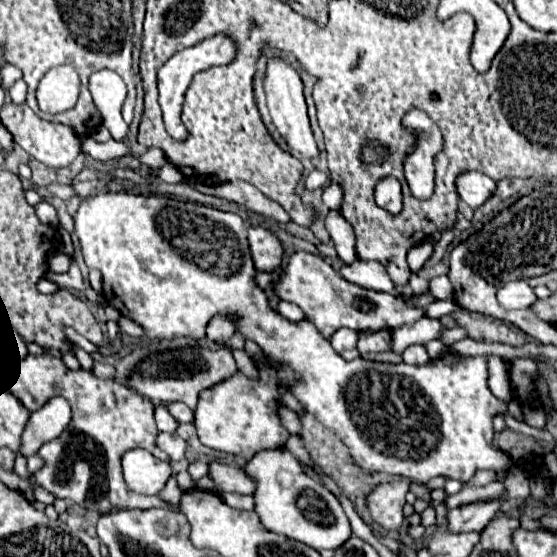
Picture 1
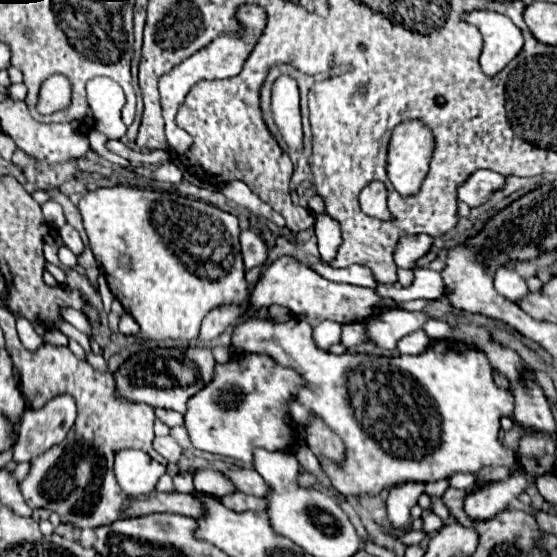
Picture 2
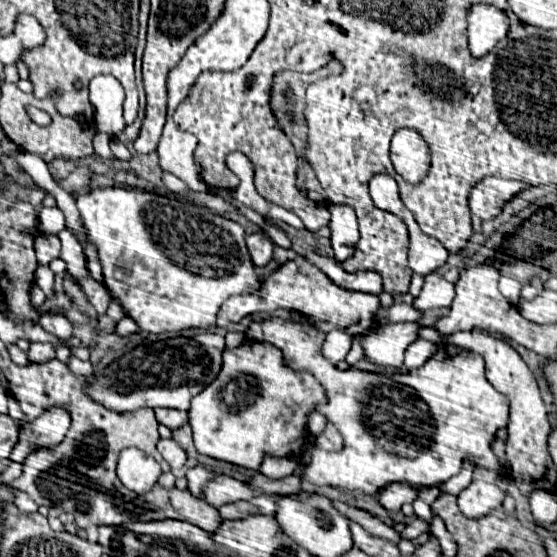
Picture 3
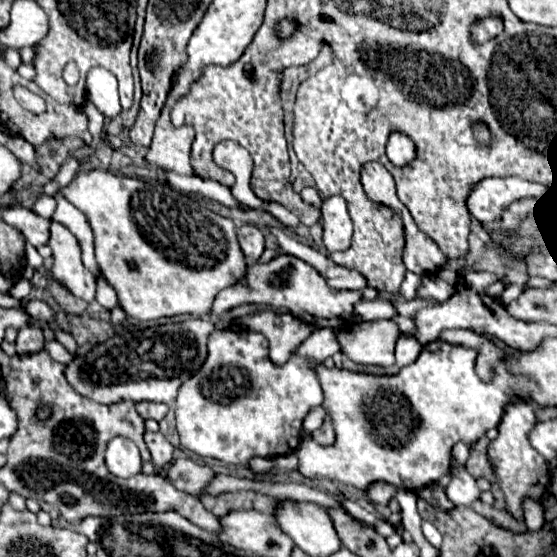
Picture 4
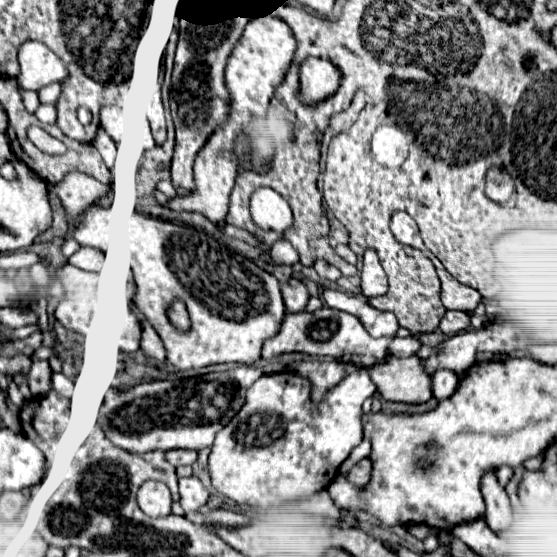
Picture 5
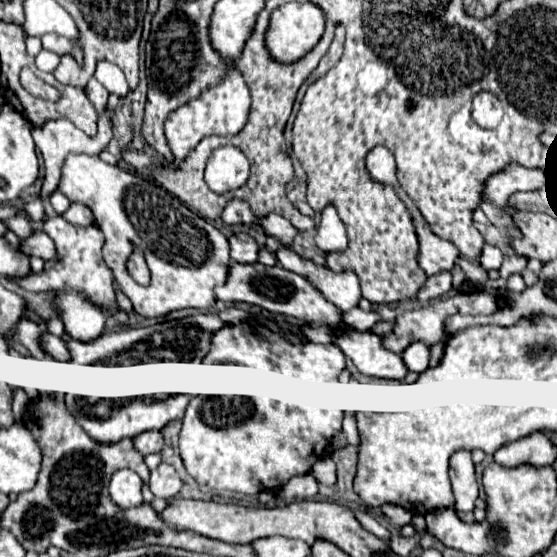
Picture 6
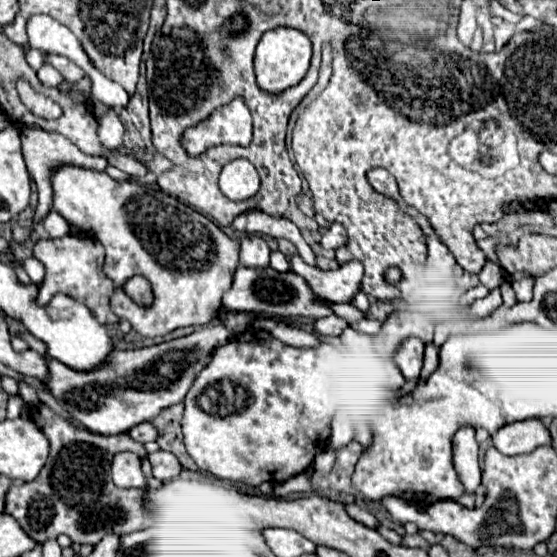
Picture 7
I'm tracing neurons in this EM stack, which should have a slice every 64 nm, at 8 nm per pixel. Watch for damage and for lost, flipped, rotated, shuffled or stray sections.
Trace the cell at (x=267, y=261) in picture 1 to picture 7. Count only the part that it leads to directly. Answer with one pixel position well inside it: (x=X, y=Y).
(x=255, y=252)

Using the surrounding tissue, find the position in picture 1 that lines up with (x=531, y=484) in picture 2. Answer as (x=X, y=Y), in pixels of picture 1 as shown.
(x=523, y=492)

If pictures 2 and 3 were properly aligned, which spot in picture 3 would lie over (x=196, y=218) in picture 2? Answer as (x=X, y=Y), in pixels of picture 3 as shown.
(x=196, y=223)

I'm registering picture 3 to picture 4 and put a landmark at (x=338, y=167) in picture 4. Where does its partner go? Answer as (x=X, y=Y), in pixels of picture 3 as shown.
(x=344, y=173)

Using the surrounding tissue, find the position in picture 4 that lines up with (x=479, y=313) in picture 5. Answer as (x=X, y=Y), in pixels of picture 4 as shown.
(x=446, y=284)

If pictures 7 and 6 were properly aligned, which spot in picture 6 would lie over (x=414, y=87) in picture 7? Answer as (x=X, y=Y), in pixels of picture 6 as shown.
(x=420, y=63)

